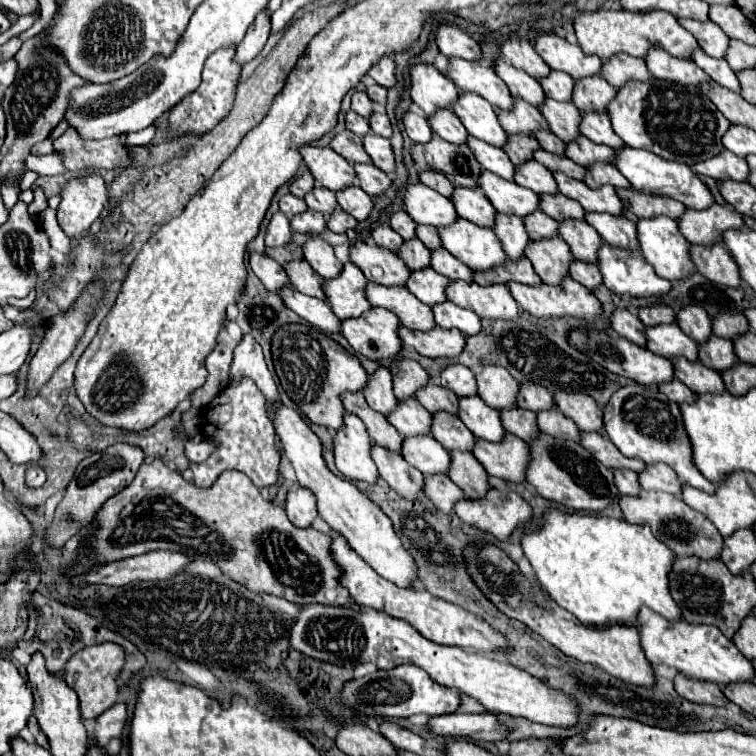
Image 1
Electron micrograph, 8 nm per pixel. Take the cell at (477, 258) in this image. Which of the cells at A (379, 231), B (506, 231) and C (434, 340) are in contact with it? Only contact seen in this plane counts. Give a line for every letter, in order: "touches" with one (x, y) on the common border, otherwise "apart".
A: apart
B: touches (500, 243)
C: apart

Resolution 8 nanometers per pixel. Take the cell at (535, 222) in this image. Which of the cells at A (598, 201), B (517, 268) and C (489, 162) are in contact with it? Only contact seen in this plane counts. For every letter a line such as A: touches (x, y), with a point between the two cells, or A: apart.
A: apart
B: apart
C: apart

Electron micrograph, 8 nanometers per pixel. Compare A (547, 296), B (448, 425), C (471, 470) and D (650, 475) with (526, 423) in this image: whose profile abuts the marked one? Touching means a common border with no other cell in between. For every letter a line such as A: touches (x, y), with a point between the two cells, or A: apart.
A: apart
B: apart
C: apart
D: apart

